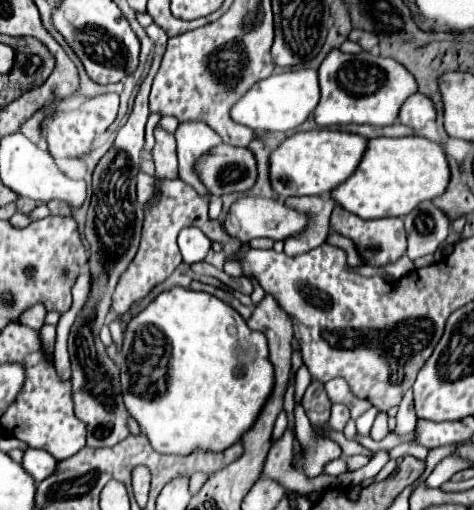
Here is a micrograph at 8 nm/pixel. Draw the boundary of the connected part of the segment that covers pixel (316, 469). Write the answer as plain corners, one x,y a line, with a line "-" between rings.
301,401
297,403
293,413
295,413
297,439
303,445
303,449
307,449
307,465
303,467
303,471
307,477
315,477
315,475
323,473
327,463
341,457
341,447
335,441
321,441
313,435
313,429
309,425
309,419
305,415

